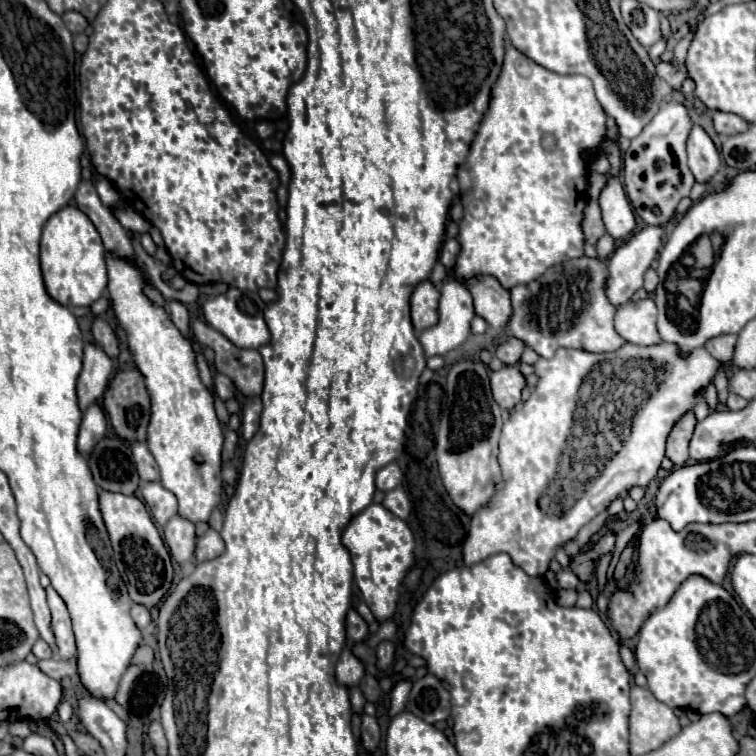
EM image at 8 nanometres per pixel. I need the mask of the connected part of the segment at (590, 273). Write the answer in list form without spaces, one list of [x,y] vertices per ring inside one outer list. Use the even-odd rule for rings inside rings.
[[[580,257],[548,269],[538,281],[510,291],[514,315],[508,331],[530,345],[538,355],[552,357],[560,347],[582,349],[590,353],[608,353],[620,349],[626,341],[614,329],[616,307],[604,295],[606,265],[600,259]]]

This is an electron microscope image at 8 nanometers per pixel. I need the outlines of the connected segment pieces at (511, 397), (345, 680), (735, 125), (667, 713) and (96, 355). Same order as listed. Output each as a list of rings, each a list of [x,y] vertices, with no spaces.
[[[502,367],[490,375],[492,395],[502,409],[512,409],[520,403],[520,393],[526,387],[526,377],[516,367]]]
[[[346,645],[342,649],[342,653],[340,653],[338,663],[336,663],[336,679],[338,679],[338,683],[342,683],[346,687],[352,687],[352,685],[358,685],[362,675],[364,675],[364,667],[362,667],[360,659],[352,653],[350,645]]]
[[[714,111],[714,127],[716,127],[716,133],[720,133],[720,135],[734,135],[734,133],[746,131],[748,129],[748,121],[744,121],[736,113]]]
[[[632,687],[630,693],[630,755],[644,755],[658,749],[680,731],[674,711],[656,701],[646,687]]]
[[[94,343],[84,345],[84,367],[78,377],[78,403],[84,411],[88,405],[98,403],[114,373],[112,359]]]

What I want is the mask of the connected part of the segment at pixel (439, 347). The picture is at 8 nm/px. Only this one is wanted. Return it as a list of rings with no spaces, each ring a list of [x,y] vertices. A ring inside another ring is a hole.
[[[448,271],[448,277],[444,281],[444,285],[440,287],[440,321],[434,325],[434,327],[428,327],[424,329],[420,335],[418,335],[418,341],[422,343],[424,351],[428,357],[434,357],[434,355],[446,355],[448,351],[460,347],[468,335],[470,335],[470,321],[474,319],[474,303],[472,303],[472,295],[470,291],[450,275]]]

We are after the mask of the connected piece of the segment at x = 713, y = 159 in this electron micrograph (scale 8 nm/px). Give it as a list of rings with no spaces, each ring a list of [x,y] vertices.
[[[694,125],[688,137],[688,167],[698,183],[708,183],[720,169],[720,155],[708,133]]]

